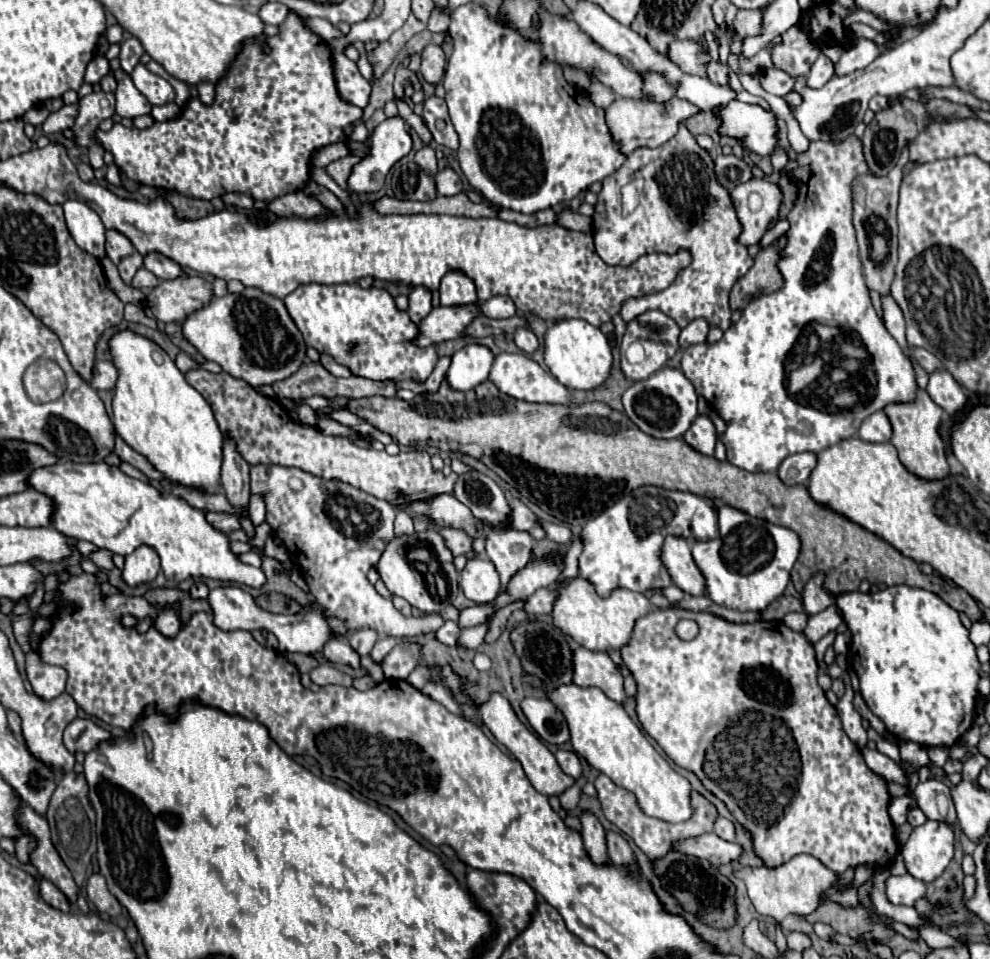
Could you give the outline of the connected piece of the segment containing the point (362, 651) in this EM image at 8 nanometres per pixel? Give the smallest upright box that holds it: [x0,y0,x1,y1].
[348,629,378,657]

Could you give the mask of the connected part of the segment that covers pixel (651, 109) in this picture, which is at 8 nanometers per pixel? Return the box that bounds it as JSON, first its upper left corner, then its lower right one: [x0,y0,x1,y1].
[606,97,702,155]

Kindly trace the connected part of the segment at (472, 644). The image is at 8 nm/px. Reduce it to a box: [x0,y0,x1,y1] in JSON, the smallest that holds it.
[458,615,492,649]

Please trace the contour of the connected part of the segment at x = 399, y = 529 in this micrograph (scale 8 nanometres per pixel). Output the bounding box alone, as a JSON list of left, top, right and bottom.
[394,511,414,537]

